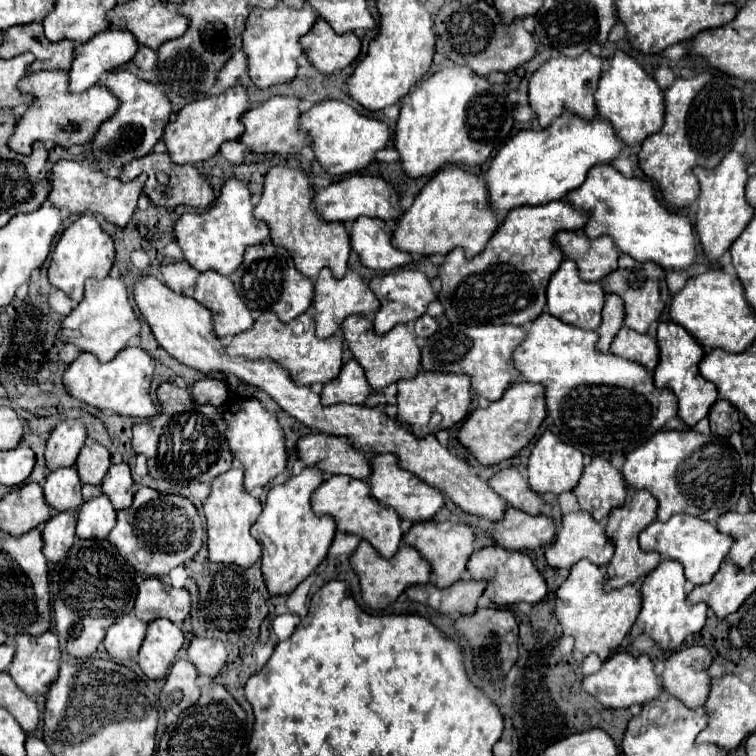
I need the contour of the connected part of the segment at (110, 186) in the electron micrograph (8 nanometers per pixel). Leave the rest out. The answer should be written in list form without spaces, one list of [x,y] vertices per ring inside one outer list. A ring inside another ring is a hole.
[[[59,160],[49,176],[53,190],[49,194],[51,204],[59,208],[69,208],[75,214],[103,214],[111,224],[115,226],[127,226],[135,208],[137,200],[143,192],[143,176],[131,180],[131,182],[121,182],[117,178],[109,178],[101,170],[97,170],[93,164],[83,164],[81,160]]]

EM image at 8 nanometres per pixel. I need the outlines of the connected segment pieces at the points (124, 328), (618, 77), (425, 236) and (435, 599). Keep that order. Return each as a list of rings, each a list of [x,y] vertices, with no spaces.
[[[107,276],[103,280],[87,280],[85,284],[85,296],[79,302],[79,306],[63,320],[61,328],[79,330],[81,336],[73,340],[81,350],[93,352],[101,362],[109,362],[117,356],[119,350],[127,346],[127,342],[141,332],[141,322],[133,310],[133,304],[127,294],[125,280],[121,276],[113,278]]]
[[[617,50],[611,58],[609,68],[599,78],[599,88],[595,92],[599,116],[611,120],[615,132],[625,144],[641,142],[645,136],[659,132],[665,120],[665,98],[661,86],[655,78],[627,52]]]
[[[447,166],[437,172],[415,198],[413,206],[403,212],[395,230],[395,246],[413,254],[447,254],[453,248],[463,248],[471,258],[479,254],[503,220],[491,212],[487,204],[485,180],[461,166]]]
[[[467,580],[467,582],[455,582],[449,588],[437,588],[433,584],[427,586],[427,604],[441,610],[443,614],[473,614],[477,610],[477,600],[485,592],[487,580]]]

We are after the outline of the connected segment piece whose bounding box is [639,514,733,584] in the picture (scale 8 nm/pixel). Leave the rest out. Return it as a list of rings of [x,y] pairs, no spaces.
[[[675,514],[667,522],[655,520],[639,534],[639,544],[643,550],[657,550],[663,556],[669,556],[671,560],[677,560],[685,568],[685,578],[693,584],[705,584],[709,582],[715,572],[719,570],[719,564],[729,554],[733,536],[727,536],[715,528],[715,524],[699,520],[695,516],[687,514]]]

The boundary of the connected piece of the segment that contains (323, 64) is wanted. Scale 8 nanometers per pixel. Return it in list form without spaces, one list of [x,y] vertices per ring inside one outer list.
[[[319,18],[299,42],[305,48],[309,62],[323,74],[347,68],[361,52],[361,40],[353,32],[335,34],[323,18]]]

